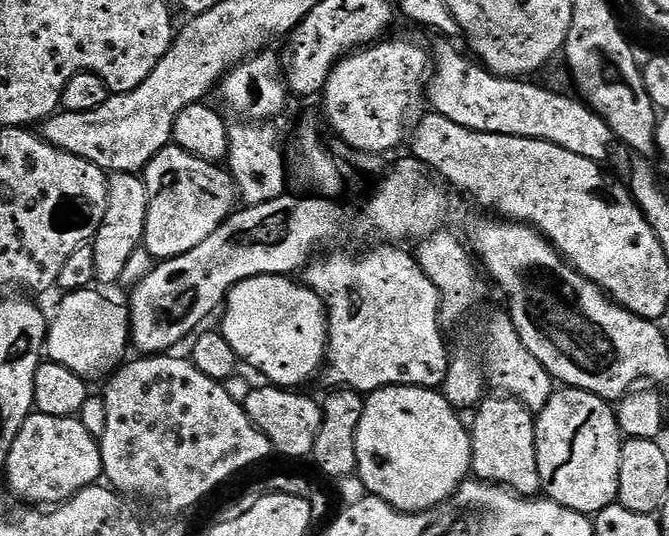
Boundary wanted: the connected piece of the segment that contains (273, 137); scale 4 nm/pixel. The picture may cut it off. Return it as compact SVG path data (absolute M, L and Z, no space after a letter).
M236 122L228 129L226 171L232 178L234 192L251 206L270 202L285 195L284 168L280 165L280 136L272 122Z

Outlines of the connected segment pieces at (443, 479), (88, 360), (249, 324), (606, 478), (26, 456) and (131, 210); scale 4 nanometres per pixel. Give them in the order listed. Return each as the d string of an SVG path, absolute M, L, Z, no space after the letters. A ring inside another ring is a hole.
M395 384L392 388L380 388L377 392L371 393L365 399L362 410L362 422L358 422L358 434L356 435L356 449L358 450L358 462L356 472L364 483L364 492L374 495L380 500L385 500L390 506L394 506L400 512L425 512L427 508L437 508L441 502L453 496L456 489L464 483L466 474L472 470L472 437L460 424L456 424L458 412L449 407L441 393L435 388L412 388L408 384Z
M96 288L63 295L56 316L49 321L47 357L55 364L65 365L83 380L103 381L127 359L131 345L129 309L112 302Z
M255 276L254 278L246 278L242 282L238 282L229 290L228 298L222 305L222 313L224 312L224 325L222 325L222 331L226 338L226 342L230 342L230 346L236 351L237 357L239 357L243 363L245 360L250 367L257 368L257 370L268 379L265 381L267 381L269 385L296 390L301 386L304 386L300 384L306 383L316 371L317 375L317 373L325 367L329 346L328 311L324 308L324 303L318 298L318 294L314 294L311 288L305 286L303 283L297 282L297 284L295 284L292 280L295 279L289 278L288 276Z
M561 387L536 416L540 487L547 499L585 514L617 503L622 433L609 401L581 388Z
M33 411L18 438L14 438L6 465L9 490L21 496L28 506L62 504L83 488L93 487L101 479L103 470L97 437L86 430L79 418L47 416L37 411Z
M118 172L109 179L108 197L106 198L106 218L98 230L91 246L94 250L96 279L102 285L116 284L120 275L130 262L130 258L144 242L146 230L146 210L148 195L143 179L131 172Z

